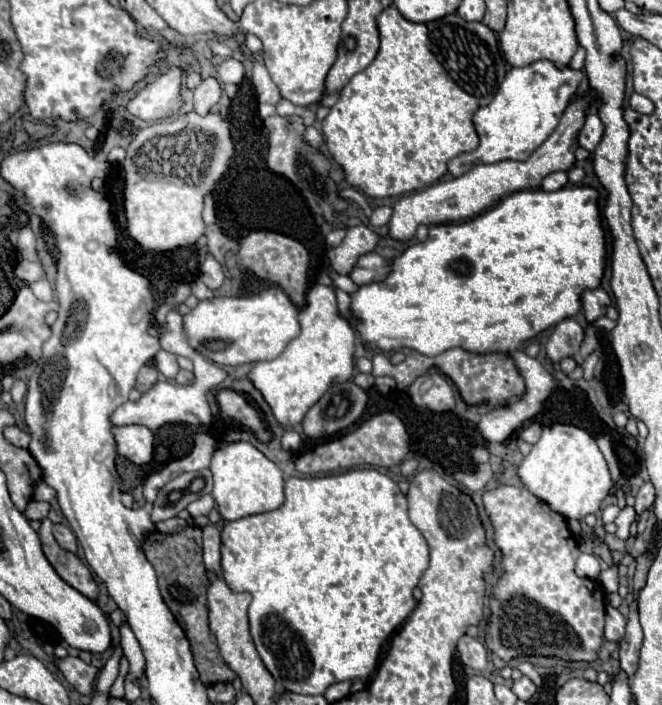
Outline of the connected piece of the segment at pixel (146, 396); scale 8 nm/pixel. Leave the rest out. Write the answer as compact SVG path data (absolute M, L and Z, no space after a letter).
M196 356L194 358L194 374L196 374L196 380L194 384L188 384L188 386L182 386L182 384L172 384L168 380L162 380L162 382L156 382L148 392L144 392L140 396L140 400L136 402L124 402L120 404L112 414L110 414L110 422L114 426L128 426L128 424L142 424L142 426L148 426L150 430L156 430L160 428L162 424L170 424L170 422L184 422L184 424L194 424L194 426L200 426L200 424L210 424L212 422L212 414L210 414L210 406L206 402L206 392L214 386L218 386L226 372L222 368L218 368L214 362L210 362L208 358L204 356Z

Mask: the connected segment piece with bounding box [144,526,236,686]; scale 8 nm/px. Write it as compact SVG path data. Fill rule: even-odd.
M186 526L184 530L180 530L180 534L160 534L154 530L144 542L144 554L156 570L166 606L172 610L172 614L184 628L186 638L190 640L190 648L196 660L196 668L200 672L200 680L206 686L216 682L232 682L236 674L222 660L214 634L208 626L208 608L206 608L208 574L202 562L202 530L198 526ZM178 552L180 552L180 566L178 566Z

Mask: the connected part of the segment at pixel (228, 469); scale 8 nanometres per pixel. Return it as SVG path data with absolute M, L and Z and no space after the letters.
M234 442L224 448L218 448L212 456L210 472L214 476L212 496L226 522L234 522L250 514L276 510L284 502L284 478L280 468L270 462L260 450L256 450L250 442Z

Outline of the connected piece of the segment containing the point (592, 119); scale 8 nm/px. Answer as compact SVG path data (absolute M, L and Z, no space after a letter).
M588 114L586 124L578 134L578 144L582 148L586 148L588 152L592 152L598 146L598 142L602 140L602 136L604 136L604 124L600 122L600 118L596 114Z

